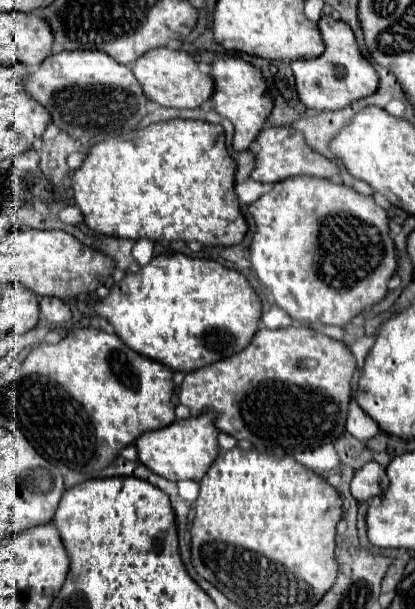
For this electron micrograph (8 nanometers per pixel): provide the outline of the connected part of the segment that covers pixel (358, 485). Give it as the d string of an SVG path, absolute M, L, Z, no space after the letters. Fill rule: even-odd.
M369 462L361 470L355 472L355 476L351 480L351 494L359 502L365 502L365 500L371 500L371 498L383 494L387 484L389 484L389 478L385 474L385 468L377 462Z

